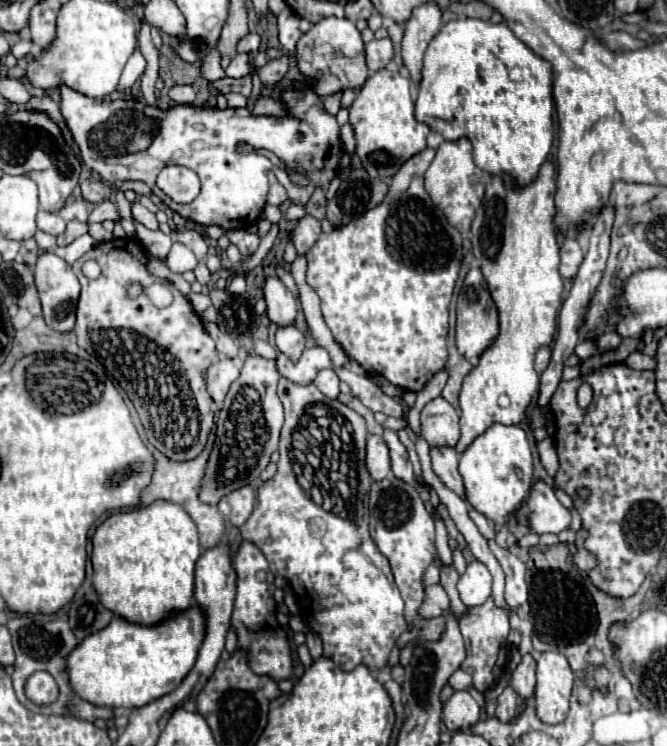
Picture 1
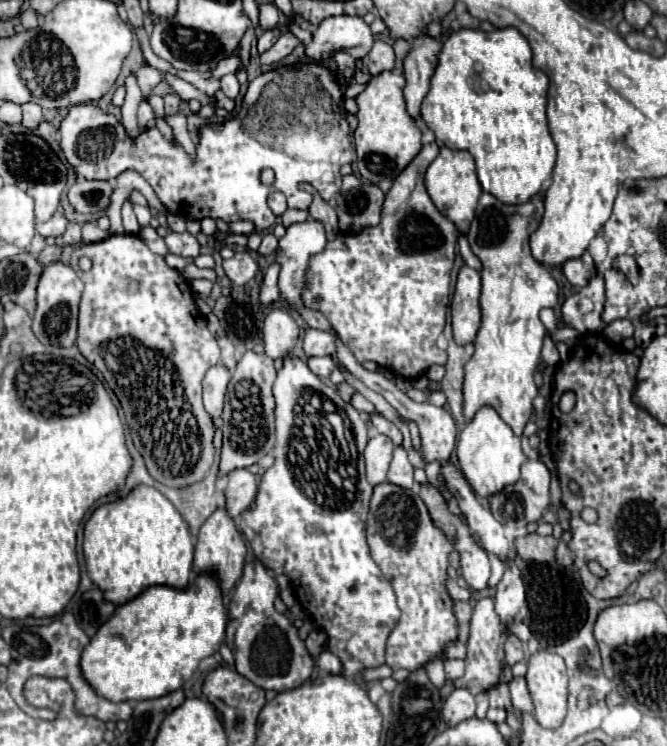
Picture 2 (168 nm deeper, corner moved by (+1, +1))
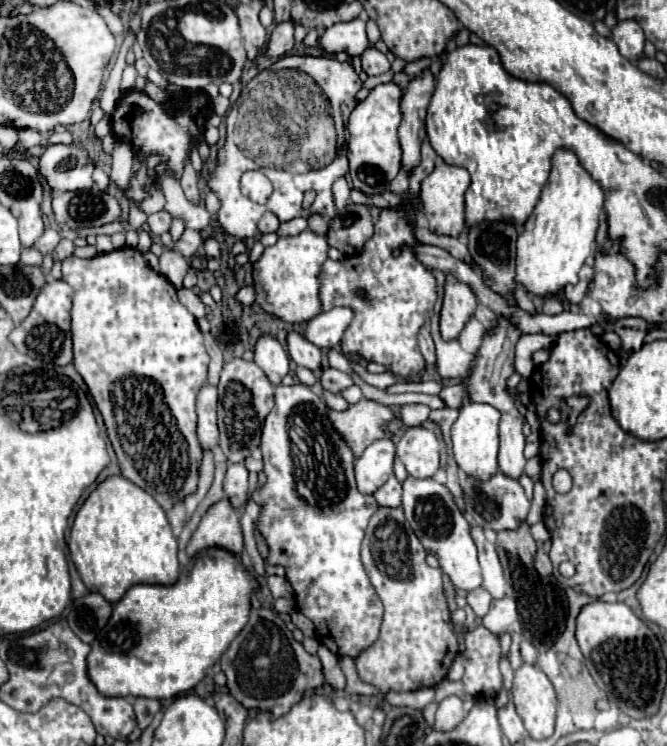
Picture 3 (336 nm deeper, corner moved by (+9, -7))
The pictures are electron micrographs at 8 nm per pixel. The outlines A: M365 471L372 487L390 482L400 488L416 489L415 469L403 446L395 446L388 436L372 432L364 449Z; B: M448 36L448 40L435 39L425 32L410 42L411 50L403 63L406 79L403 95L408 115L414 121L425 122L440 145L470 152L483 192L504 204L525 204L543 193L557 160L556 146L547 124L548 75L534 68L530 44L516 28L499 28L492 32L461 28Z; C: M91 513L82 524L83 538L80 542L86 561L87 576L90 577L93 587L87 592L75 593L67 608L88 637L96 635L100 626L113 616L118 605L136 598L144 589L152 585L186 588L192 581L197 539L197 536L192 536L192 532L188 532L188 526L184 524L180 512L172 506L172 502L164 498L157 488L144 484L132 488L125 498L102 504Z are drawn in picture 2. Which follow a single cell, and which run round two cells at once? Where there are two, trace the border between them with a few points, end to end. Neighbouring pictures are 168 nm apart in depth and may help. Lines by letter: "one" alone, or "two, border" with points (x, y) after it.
A: two, border (395, 446), (387, 467), (387, 480)
B: two, border (444, 40), (437, 54), (429, 89), (421, 101), (420, 121)
C: two, border (93, 585), (100, 590), (105, 599), (117, 606)

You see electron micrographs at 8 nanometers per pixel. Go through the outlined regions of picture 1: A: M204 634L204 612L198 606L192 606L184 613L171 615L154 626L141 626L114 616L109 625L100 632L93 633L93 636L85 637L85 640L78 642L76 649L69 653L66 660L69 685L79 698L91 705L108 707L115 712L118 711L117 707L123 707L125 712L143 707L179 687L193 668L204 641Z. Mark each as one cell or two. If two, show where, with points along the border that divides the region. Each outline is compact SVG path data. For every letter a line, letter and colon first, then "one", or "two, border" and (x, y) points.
A: one

